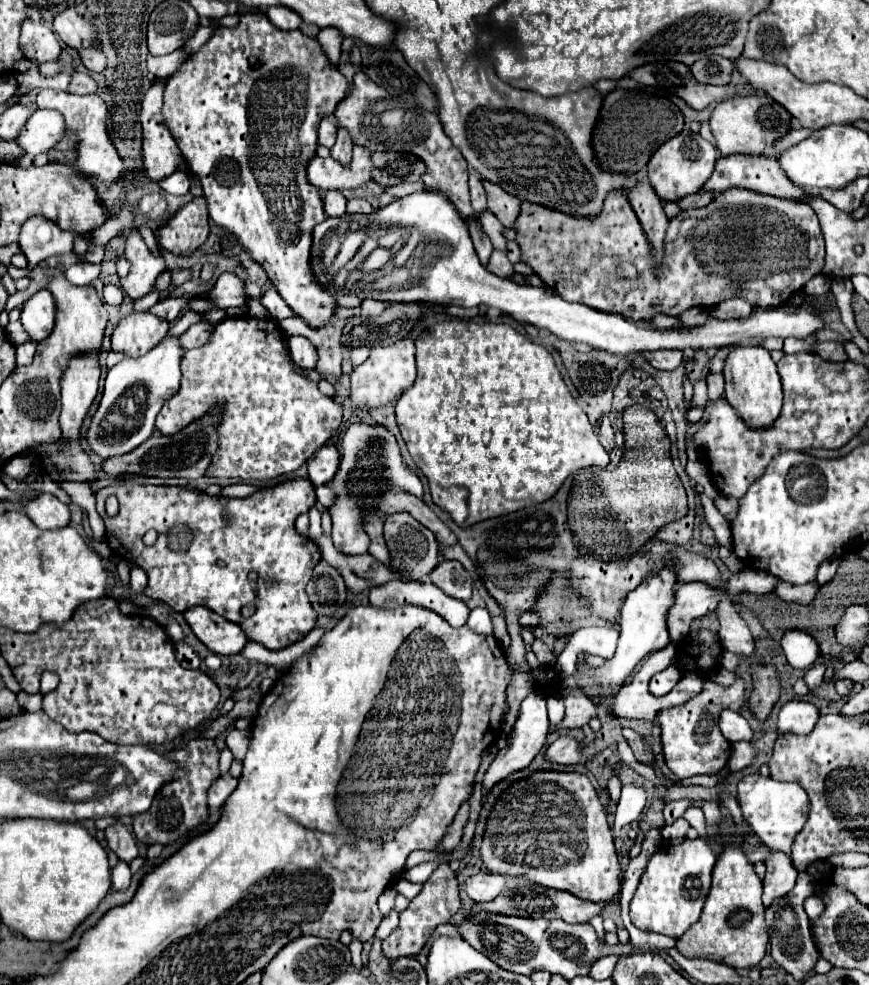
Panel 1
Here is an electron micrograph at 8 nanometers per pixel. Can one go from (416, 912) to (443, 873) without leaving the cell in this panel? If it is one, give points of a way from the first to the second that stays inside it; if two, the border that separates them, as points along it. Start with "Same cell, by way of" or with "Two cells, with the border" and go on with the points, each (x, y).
Same cell, by way of (432, 898)

